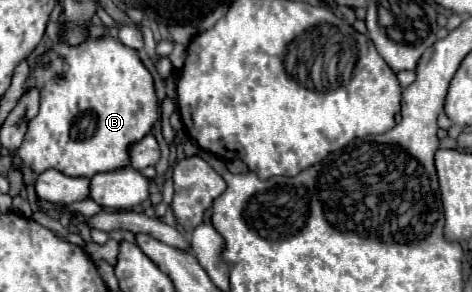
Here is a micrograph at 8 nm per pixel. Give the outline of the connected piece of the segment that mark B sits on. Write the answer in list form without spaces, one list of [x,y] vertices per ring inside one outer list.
[[[111,36],[87,38],[83,44],[71,48],[59,38],[47,52],[43,52],[33,68],[27,84],[35,84],[41,92],[39,114],[27,122],[27,134],[17,154],[23,164],[35,174],[55,168],[67,176],[91,178],[99,172],[111,172],[129,164],[129,146],[151,132],[157,114],[157,94],[153,76],[139,58],[139,52],[121,44]]]

